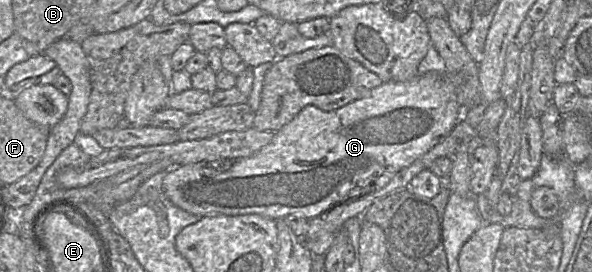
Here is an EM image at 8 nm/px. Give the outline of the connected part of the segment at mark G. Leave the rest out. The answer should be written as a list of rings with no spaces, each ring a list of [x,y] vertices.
[[[428,72],[425,74],[418,74],[415,78],[406,82],[383,82],[377,88],[374,88],[365,97],[351,102],[334,111],[322,111],[319,108],[308,105],[304,107],[292,121],[284,125],[280,130],[274,133],[273,140],[262,148],[257,153],[235,160],[232,167],[223,172],[216,173],[214,170],[204,167],[202,164],[187,164],[171,168],[164,173],[162,179],[162,190],[165,196],[177,207],[185,210],[188,213],[194,214],[199,218],[205,216],[216,215],[245,215],[258,214],[273,220],[283,219],[290,214],[302,215],[307,219],[315,218],[331,207],[344,202],[350,198],[358,197],[366,192],[369,185],[373,185],[374,180],[379,178],[389,178],[396,174],[403,168],[408,167],[414,161],[422,157],[434,146],[443,141],[456,126],[463,114],[463,108],[458,101],[457,87],[463,82],[462,75],[453,75],[449,72],[439,74],[437,72]]]

